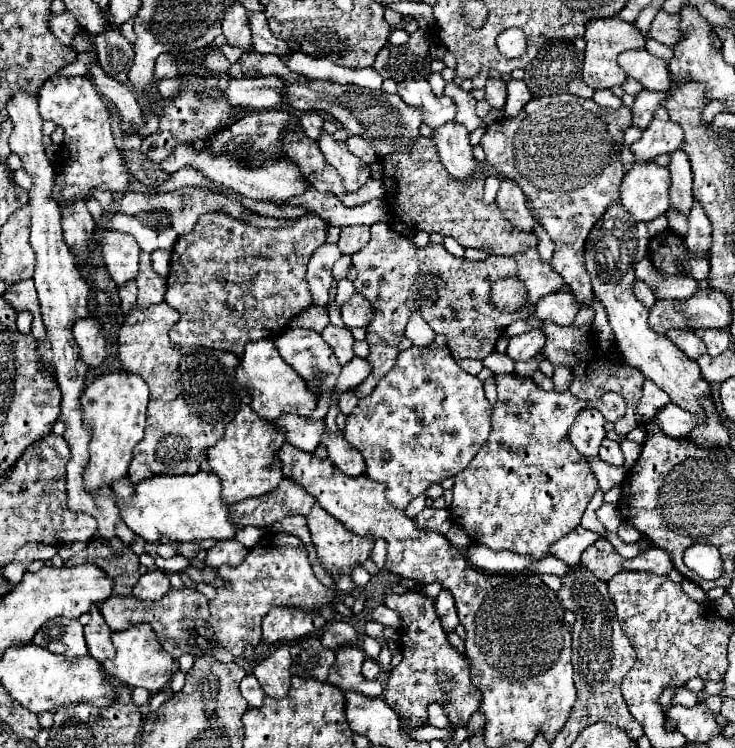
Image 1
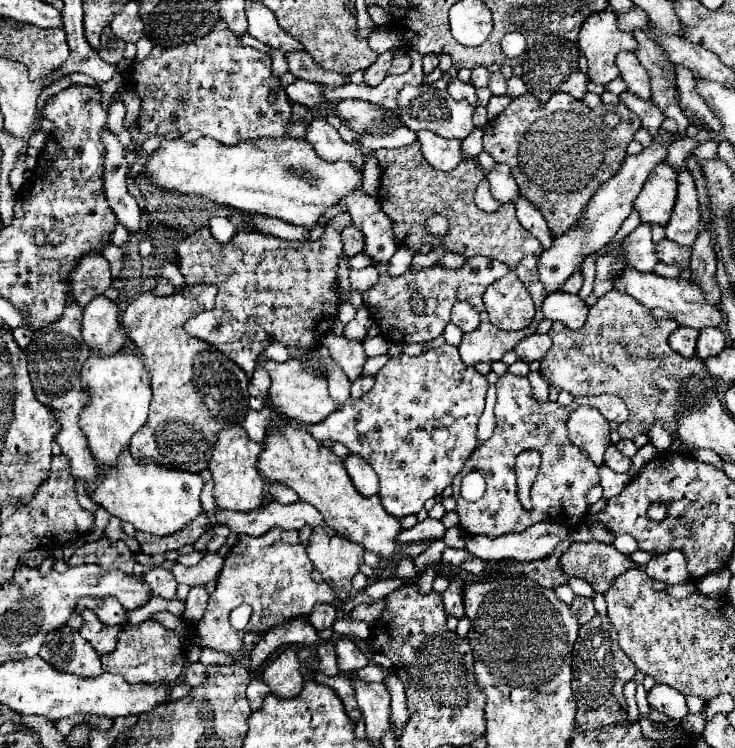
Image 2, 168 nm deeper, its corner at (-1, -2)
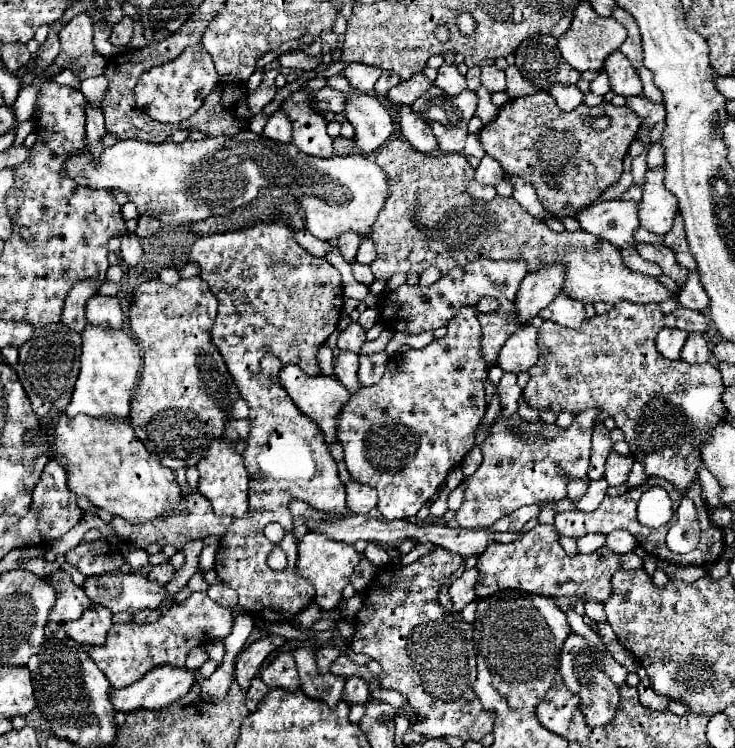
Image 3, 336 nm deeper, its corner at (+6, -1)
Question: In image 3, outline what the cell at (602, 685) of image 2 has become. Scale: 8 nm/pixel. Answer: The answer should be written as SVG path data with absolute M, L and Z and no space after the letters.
M571 634L565 640L563 650L561 650L561 656L559 656L559 672L563 674L563 680L565 680L567 688L571 692L575 692L583 700L581 710L583 710L589 726L603 726L603 724L607 724L615 716L615 710L619 706L617 686L611 682L609 676L605 676L601 672L601 664L597 662L595 652L589 650L587 640L583 636Z

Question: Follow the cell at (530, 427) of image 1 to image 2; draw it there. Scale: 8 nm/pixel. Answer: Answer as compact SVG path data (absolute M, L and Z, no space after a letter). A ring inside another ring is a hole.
M502 373L496 381L496 429L494 435L480 443L480 447L472 453L470 461L464 465L462 473L454 479L452 497L456 499L456 513L460 517L460 529L466 535L486 535L486 537L502 537L504 533L522 533L532 527L536 521L560 521L560 525L568 525L568 529L576 527L588 513L586 493L598 485L598 469L578 447L574 447L568 439L566 419L572 409L580 405L596 407L606 419L616 421L618 425L626 421L628 409L624 401L616 395L598 395L598 397L578 397L568 407L560 407L556 401L536 401L532 397L532 389L526 377L518 377L512 373ZM522 451L538 451L542 457L538 477L532 485L532 509L524 509L516 495L516 471L514 461ZM478 471L486 479L486 493L482 499L470 503L460 499L460 481L466 473Z

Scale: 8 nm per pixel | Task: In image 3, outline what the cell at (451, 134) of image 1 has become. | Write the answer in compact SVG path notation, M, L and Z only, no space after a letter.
M399 106L399 128L405 136L405 140L419 152L433 152L437 148L437 140L433 136L433 130L427 122L421 120L413 112L411 106Z

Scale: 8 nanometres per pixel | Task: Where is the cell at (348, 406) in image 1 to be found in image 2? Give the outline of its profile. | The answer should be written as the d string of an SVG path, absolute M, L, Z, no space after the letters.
M358 377L352 383L352 399L360 399L374 385L374 377Z

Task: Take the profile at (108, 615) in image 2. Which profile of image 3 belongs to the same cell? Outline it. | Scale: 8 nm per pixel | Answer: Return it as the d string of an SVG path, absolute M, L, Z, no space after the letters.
M57 570L55 574L45 578L47 584L53 584L55 592L57 592L57 600L55 600L55 608L49 614L49 622L69 622L75 620L83 614L85 608L91 606L91 600L87 598L85 590L75 586L71 576L63 570Z

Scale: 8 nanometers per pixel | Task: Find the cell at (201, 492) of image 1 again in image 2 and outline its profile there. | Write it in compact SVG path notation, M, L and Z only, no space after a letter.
M128 449L120 453L120 461L114 469L106 469L104 465L98 467L104 475L104 481L90 493L92 499L102 505L110 515L132 523L136 531L160 537L172 535L186 529L190 521L204 513L200 503L204 481L198 473L166 469L156 465L154 461L134 461Z

